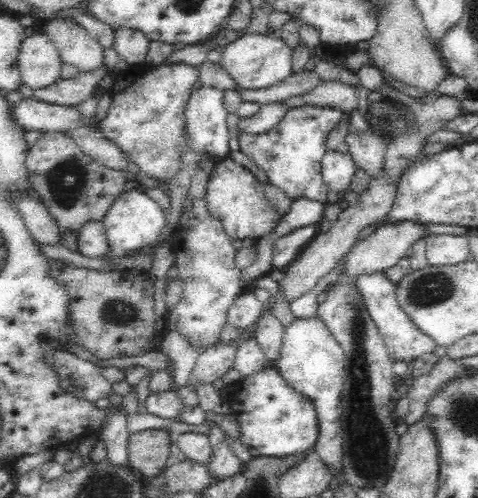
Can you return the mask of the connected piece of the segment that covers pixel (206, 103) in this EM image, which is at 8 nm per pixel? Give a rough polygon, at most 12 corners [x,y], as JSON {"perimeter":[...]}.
{"perimeter":[[202,86],[185,104],[188,150],[230,154],[224,91]]}

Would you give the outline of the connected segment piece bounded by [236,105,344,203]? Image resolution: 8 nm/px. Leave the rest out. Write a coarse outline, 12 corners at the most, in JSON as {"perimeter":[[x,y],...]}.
{"perimeter":[[299,106],[240,151],[291,200],[326,203],[322,158],[343,110]]}

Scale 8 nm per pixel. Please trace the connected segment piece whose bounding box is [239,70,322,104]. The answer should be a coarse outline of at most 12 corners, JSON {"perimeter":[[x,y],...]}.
{"perimeter":[[302,70],[268,89],[240,90],[243,102],[304,96],[322,79]]}

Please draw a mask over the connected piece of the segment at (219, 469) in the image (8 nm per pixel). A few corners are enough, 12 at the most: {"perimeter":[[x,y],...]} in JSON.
{"perimeter":[[208,423],[212,447],[208,474],[224,480],[242,472],[244,463],[225,441],[226,433]]}

